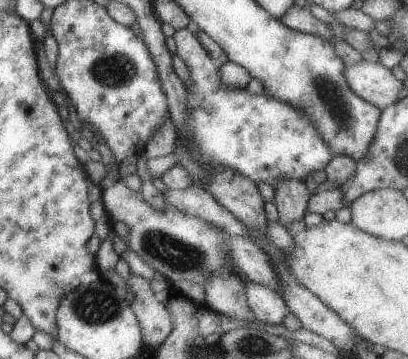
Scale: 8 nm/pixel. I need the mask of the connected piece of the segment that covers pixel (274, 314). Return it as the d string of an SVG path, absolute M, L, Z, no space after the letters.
M242 277L245 297L250 312L257 323L282 325L283 318L290 312L279 293L266 285Z

